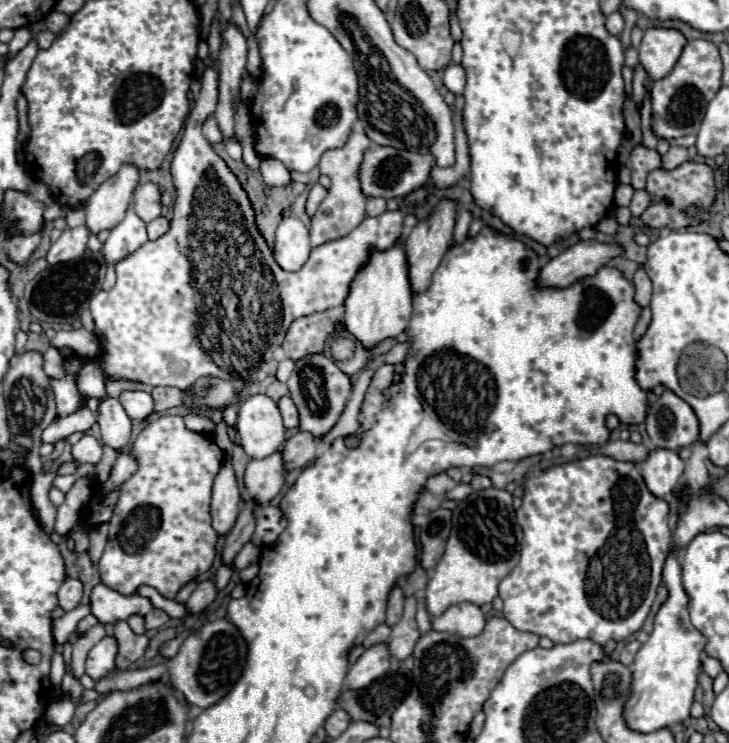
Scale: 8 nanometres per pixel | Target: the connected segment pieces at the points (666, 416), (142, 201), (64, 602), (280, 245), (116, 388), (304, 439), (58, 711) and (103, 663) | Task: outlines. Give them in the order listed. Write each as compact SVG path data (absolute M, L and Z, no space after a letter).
M665 391L649 407L645 425L653 447L659 449L689 447L699 439L699 423L693 409L671 391Z
M143 183L135 189L133 195L133 203L135 203L135 211L137 215L149 223L157 217L161 217L161 191L155 183Z
M67 579L61 589L59 589L59 607L63 611L71 611L79 605L81 597L83 597L83 585L79 579Z
M287 217L277 227L273 257L283 271L299 271L309 257L309 231L299 217Z
M107 377L105 387L107 387L107 395L109 397L117 397L125 389L141 389L141 391L148 393L153 390L152 386L145 385L145 383L135 383L135 381L127 381L127 379L111 379L111 377Z
M297 431L289 437L289 441L283 447L283 459L285 459L285 467L289 471L305 467L307 463L315 461L317 457L317 447L319 447L321 439L313 437L307 431Z
M63 699L59 703L49 705L49 709L45 711L45 719L55 727L63 727L71 721L73 713L75 713L75 703L71 699Z
M111 637L101 639L87 655L87 675L93 681L103 679L113 667L115 667L115 655L117 655L117 641Z

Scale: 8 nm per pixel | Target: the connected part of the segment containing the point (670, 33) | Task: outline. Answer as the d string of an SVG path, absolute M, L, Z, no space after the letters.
M649 27L639 45L639 61L651 79L665 77L677 63L687 39L677 29Z

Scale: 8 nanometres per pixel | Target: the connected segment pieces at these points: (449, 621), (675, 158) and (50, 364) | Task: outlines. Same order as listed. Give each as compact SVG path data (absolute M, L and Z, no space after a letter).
M457 603L445 613L431 617L431 627L435 631L453 631L461 637L473 637L483 631L485 615L475 603Z
M673 145L665 155L663 155L663 169L673 169L677 165L681 165L683 161L687 161L689 155L687 155L687 147L679 147L679 145Z
M49 347L45 353L43 353L43 359L45 359L45 373L53 379L63 379L65 377L65 355L55 349L55 347Z

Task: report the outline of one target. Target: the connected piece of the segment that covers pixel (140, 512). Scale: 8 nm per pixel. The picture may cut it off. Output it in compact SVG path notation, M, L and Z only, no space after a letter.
M153 417L135 439L131 453L139 461L137 473L121 485L121 495L109 521L107 547L97 563L101 583L121 595L137 595L141 585L155 587L165 599L175 599L177 591L197 575L205 573L215 557L217 531L211 525L211 487L225 459L221 449L205 433L185 429L183 417Z

